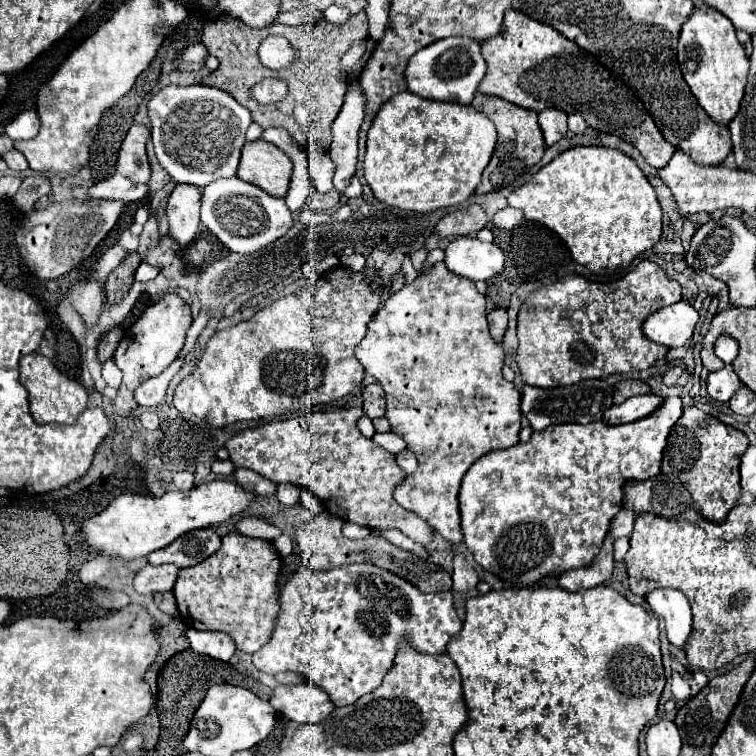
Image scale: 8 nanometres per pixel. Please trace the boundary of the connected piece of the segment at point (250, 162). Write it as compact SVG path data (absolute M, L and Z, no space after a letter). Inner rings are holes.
M253 141L243 147L237 177L261 187L273 197L285 197L293 173L291 159L267 141Z

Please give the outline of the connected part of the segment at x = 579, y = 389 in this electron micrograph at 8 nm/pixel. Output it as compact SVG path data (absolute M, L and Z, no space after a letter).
M585 379L575 385L567 387L551 387L551 389L539 389L533 385L525 385L521 393L521 413L527 417L529 427L533 431L543 431L549 425L555 423L591 423L599 421L603 413L613 405L613 385L609 385L605 379Z

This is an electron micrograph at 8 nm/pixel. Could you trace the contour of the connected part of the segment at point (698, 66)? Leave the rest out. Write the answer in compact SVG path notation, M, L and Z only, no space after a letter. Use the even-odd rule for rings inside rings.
M695 9L681 27L677 59L691 93L703 105L707 115L719 125L729 125L739 111L749 71L749 57L735 37L733 23L715 9Z

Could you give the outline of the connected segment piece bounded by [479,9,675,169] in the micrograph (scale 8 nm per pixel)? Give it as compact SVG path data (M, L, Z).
M509 9L503 21L503 33L485 41L481 51L487 61L487 75L479 85L481 93L501 97L537 113L551 105L565 113L579 113L591 129L617 135L637 147L655 169L669 163L669 157L675 153L633 91L609 69L605 73L605 67L589 51L565 39L553 27Z

